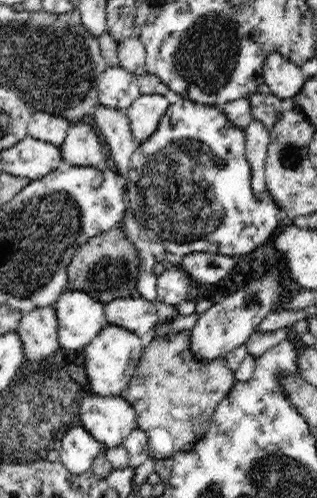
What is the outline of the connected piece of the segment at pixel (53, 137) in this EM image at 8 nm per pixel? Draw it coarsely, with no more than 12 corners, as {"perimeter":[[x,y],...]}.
{"perimeter":[[31,114],[28,137],[59,148],[70,127],[66,119]]}

